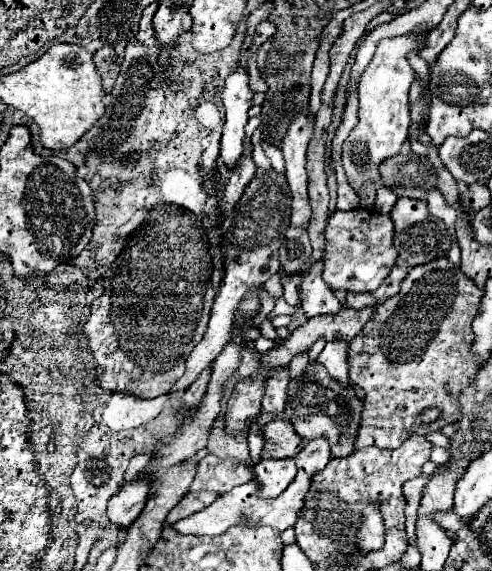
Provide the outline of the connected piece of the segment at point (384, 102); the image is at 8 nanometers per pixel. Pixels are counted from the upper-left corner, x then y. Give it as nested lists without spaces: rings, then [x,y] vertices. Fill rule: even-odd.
[[[415,29],[409,35],[383,39],[375,51],[375,57],[367,65],[361,81],[359,81],[359,123],[349,133],[349,137],[343,143],[343,169],[347,173],[351,189],[359,195],[365,183],[379,183],[381,173],[379,165],[395,157],[401,151],[401,145],[407,139],[407,127],[409,127],[409,85],[413,81],[413,69],[407,63],[407,53],[411,49],[421,49],[415,41],[415,35],[423,33],[421,29]]]

